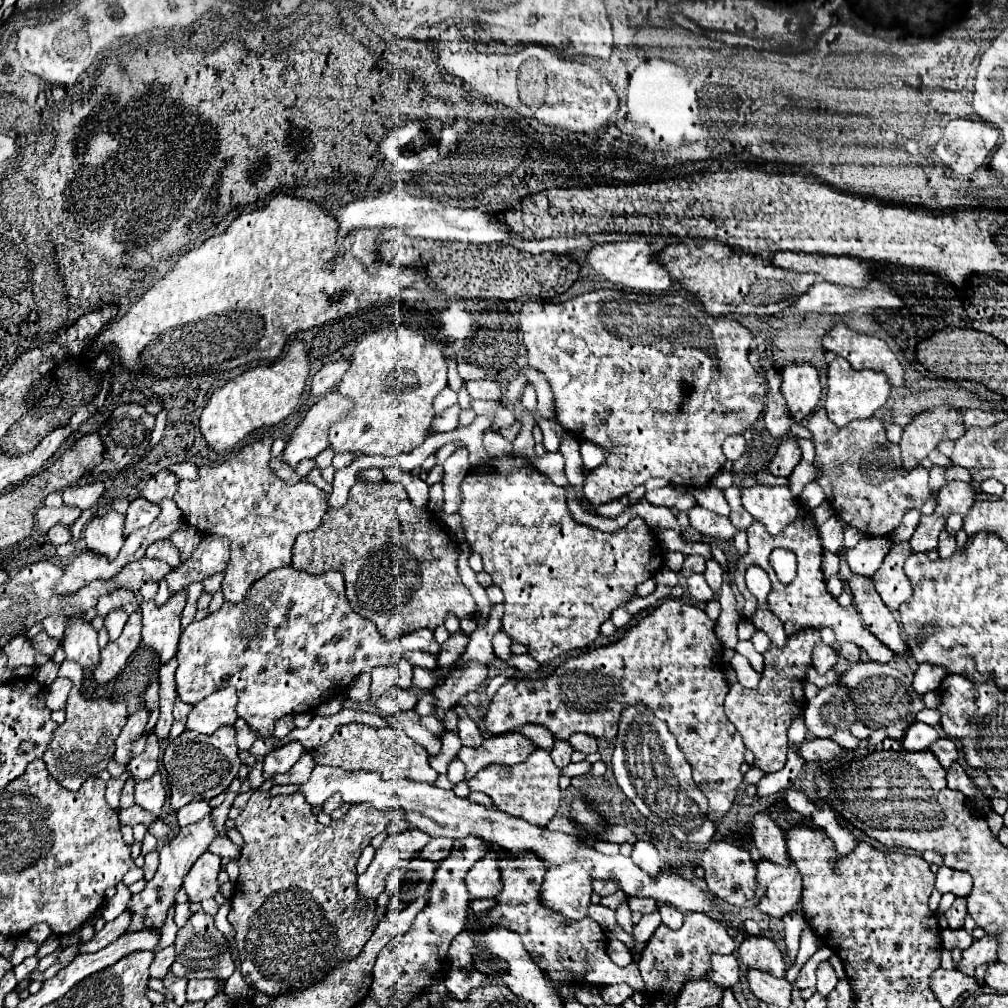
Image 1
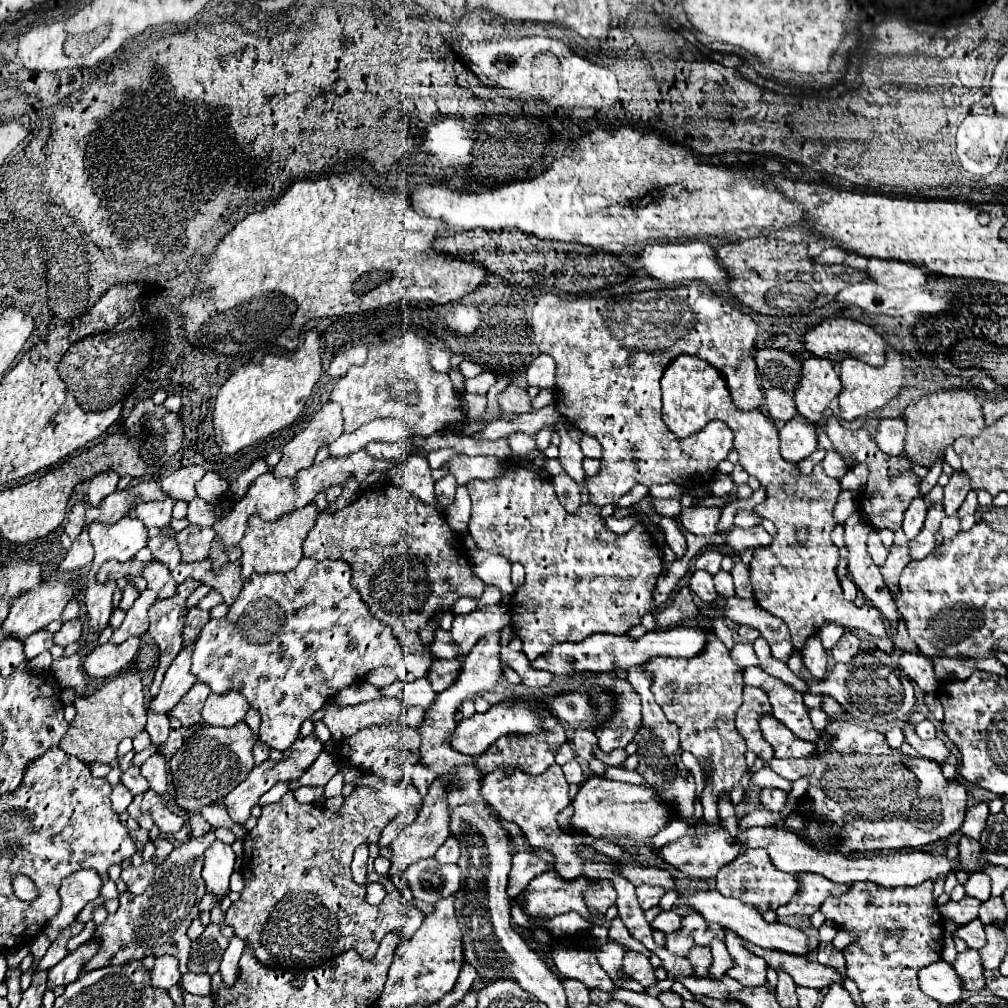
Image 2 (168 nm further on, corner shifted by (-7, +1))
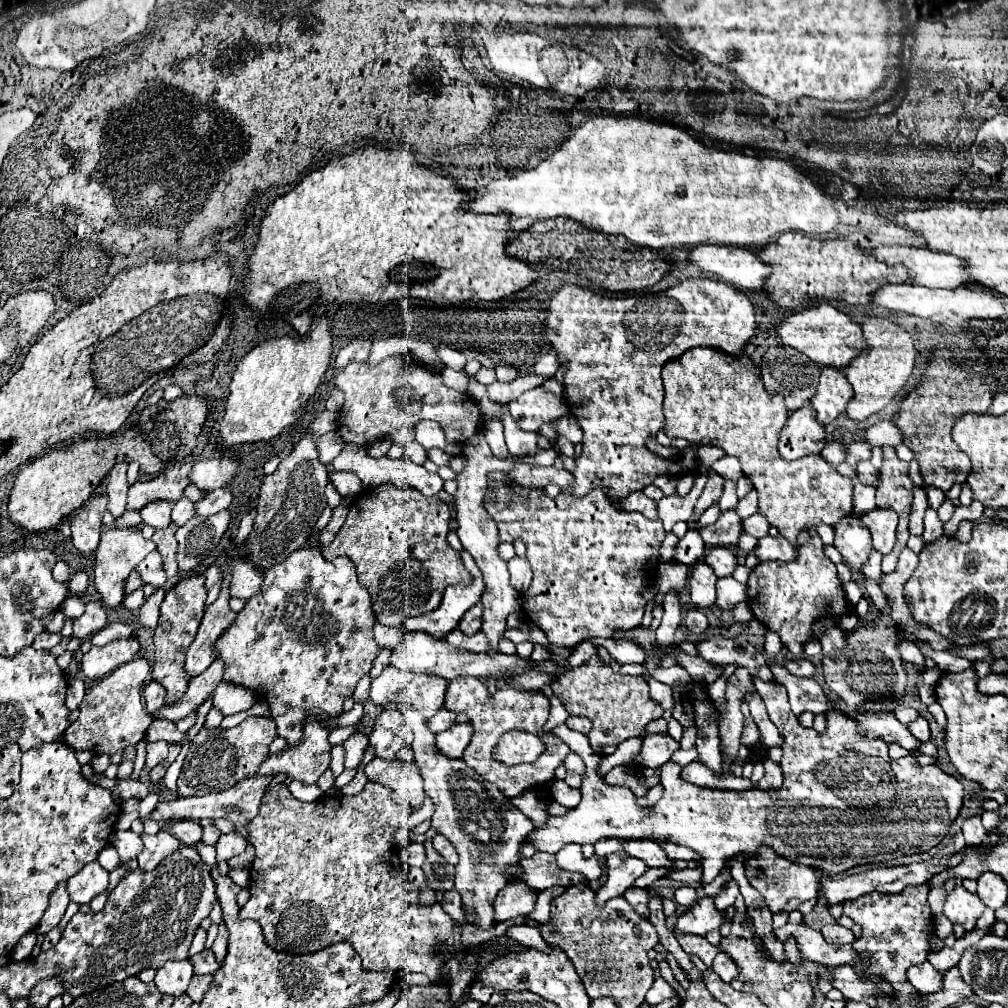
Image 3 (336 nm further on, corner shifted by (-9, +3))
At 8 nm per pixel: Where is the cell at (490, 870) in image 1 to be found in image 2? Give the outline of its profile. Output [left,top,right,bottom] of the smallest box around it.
[508,852,552,898]

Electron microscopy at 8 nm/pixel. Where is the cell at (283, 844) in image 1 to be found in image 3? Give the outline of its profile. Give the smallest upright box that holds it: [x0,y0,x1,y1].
[240,782,456,982]

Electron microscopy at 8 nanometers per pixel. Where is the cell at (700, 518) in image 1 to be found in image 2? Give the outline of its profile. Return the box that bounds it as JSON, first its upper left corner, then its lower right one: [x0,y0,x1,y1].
[726,526,770,552]

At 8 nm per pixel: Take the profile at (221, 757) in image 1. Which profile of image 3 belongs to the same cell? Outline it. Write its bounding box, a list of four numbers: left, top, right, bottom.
[178,716,276,798]

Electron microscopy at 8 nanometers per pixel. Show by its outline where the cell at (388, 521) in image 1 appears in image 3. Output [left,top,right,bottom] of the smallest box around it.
[322,484,472,626]

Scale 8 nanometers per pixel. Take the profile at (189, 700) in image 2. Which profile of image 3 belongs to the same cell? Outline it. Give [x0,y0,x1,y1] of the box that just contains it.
[154,660,224,722]

